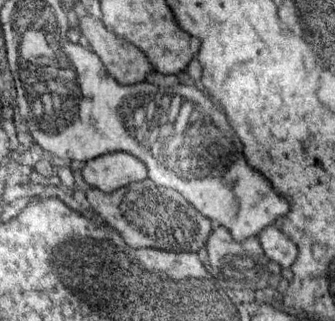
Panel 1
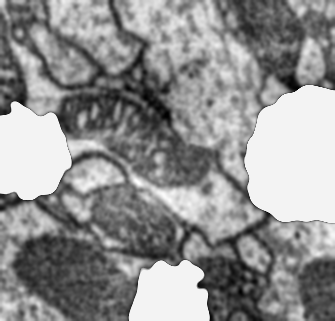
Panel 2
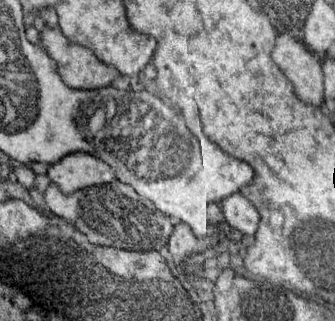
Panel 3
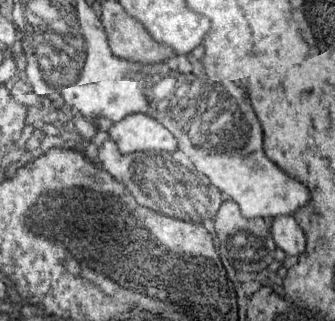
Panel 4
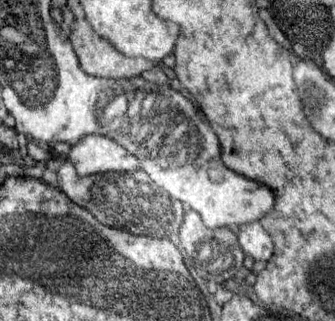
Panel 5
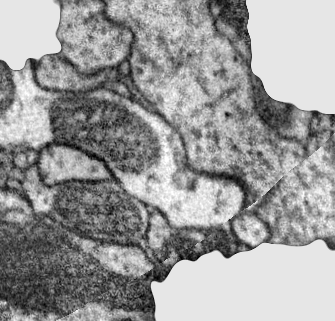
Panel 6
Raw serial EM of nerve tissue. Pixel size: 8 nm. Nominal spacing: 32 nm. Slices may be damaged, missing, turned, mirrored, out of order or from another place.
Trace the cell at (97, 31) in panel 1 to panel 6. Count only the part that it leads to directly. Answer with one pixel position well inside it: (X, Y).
(53, 72)

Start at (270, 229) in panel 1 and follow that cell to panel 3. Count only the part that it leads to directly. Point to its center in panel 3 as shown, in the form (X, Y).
(241, 214)

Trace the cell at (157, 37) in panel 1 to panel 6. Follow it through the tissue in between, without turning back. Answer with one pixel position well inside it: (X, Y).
(74, 22)

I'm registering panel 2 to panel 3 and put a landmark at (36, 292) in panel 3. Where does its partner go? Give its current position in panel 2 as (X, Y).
(46, 292)

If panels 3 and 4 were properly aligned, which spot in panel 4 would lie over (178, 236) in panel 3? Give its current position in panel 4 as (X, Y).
(226, 214)

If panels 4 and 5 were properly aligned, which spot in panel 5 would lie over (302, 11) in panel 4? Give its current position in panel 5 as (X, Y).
(269, 8)

